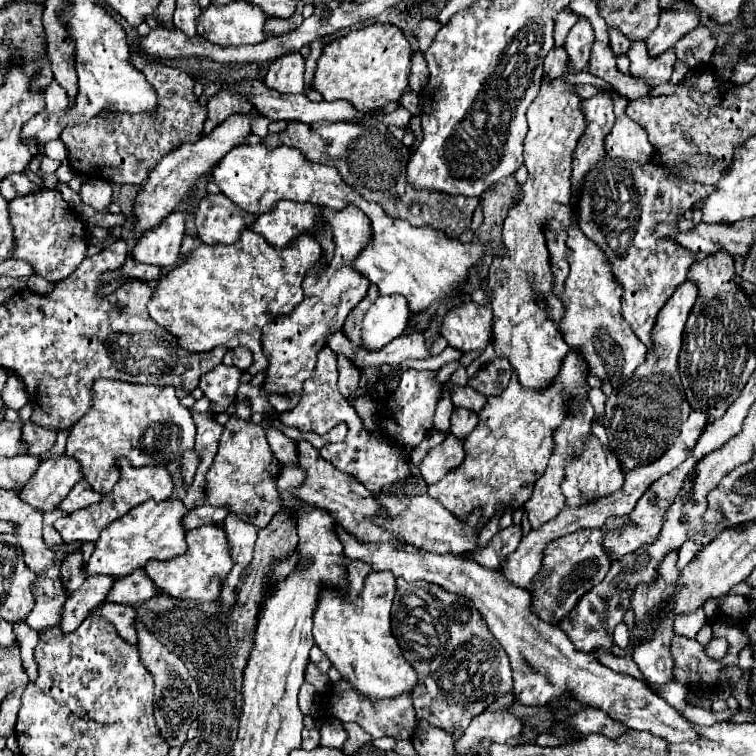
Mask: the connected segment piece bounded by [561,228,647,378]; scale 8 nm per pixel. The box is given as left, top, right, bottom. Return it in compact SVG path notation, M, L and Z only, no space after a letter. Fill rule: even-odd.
M569 228L567 246L571 248L569 278L565 280L565 294L561 298L565 316L561 320L567 344L577 346L585 356L591 374L597 378L631 376L647 358L647 346L631 332L631 326L621 316L621 288L615 284L607 268L607 256L579 230Z

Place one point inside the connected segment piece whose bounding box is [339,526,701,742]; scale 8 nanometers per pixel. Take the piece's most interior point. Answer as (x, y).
(544, 663)

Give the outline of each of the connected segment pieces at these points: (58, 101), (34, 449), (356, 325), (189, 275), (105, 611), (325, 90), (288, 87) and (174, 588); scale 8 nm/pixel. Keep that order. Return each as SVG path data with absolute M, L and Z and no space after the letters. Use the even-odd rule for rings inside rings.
M53 80L47 86L47 90L45 90L45 102L47 102L47 106L45 106L47 112L59 112L59 110L67 108L69 96L67 96L67 92L63 92L63 88L57 84L57 80Z
M27 420L23 426L23 440L27 440L27 444L31 444L31 454L41 456L55 446L57 430L45 428L39 424L31 424L31 420Z
M361 302L353 308L353 312L351 312L351 316L347 316L347 324L343 326L343 334L355 344L355 346L359 346L361 344L361 322L363 322L363 316L365 316L365 312L367 312L369 308L361 308Z
M247 228L241 232L241 238L233 246L201 244L199 248L195 248L181 266L169 270L159 280L159 286L151 302L147 304L147 310L151 318L173 332L179 338L179 344L187 350L209 352L217 346L225 346L229 350L239 346L249 348L255 358L251 370L255 370L257 374L269 366L269 360L263 352L263 328L277 316L289 314L303 300L301 282L319 258L321 244L311 232L299 234L287 248L273 248L271 244L267 244L267 240L263 240L263 236Z
M103 602L99 604L97 608L91 610L93 616L103 616L105 620L109 620L117 634L129 642L129 644L137 644L135 640L135 628L133 628L133 622L135 622L135 608L127 608L123 604L113 604L113 602Z
M375 22L371 26L365 26L361 30L349 32L341 38L335 38L323 48L323 54L317 62L315 78L313 78L313 88L323 94L325 100L351 100L357 108L367 108L369 110L381 110L389 102L397 102L401 94L409 86L409 76L411 76L411 44L405 38L403 30L397 28L395 24L381 24Z
M287 52L269 64L263 82L265 86L277 92L299 94L303 92L303 72L305 72L303 56L299 52Z
M207 524L187 532L189 550L181 556L171 560L151 560L147 562L147 576L155 582L155 586L163 588L167 594L183 600L197 600L197 602L213 602L219 598L225 578L233 568L231 552L227 534L221 524Z

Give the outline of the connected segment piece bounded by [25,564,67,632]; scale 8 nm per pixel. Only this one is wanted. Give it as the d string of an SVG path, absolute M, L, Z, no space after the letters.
M55 564L53 570L47 572L47 576L35 580L35 606L25 622L37 632L49 626L57 626L61 620L67 592L61 586L61 576L57 576L59 568L61 566Z

